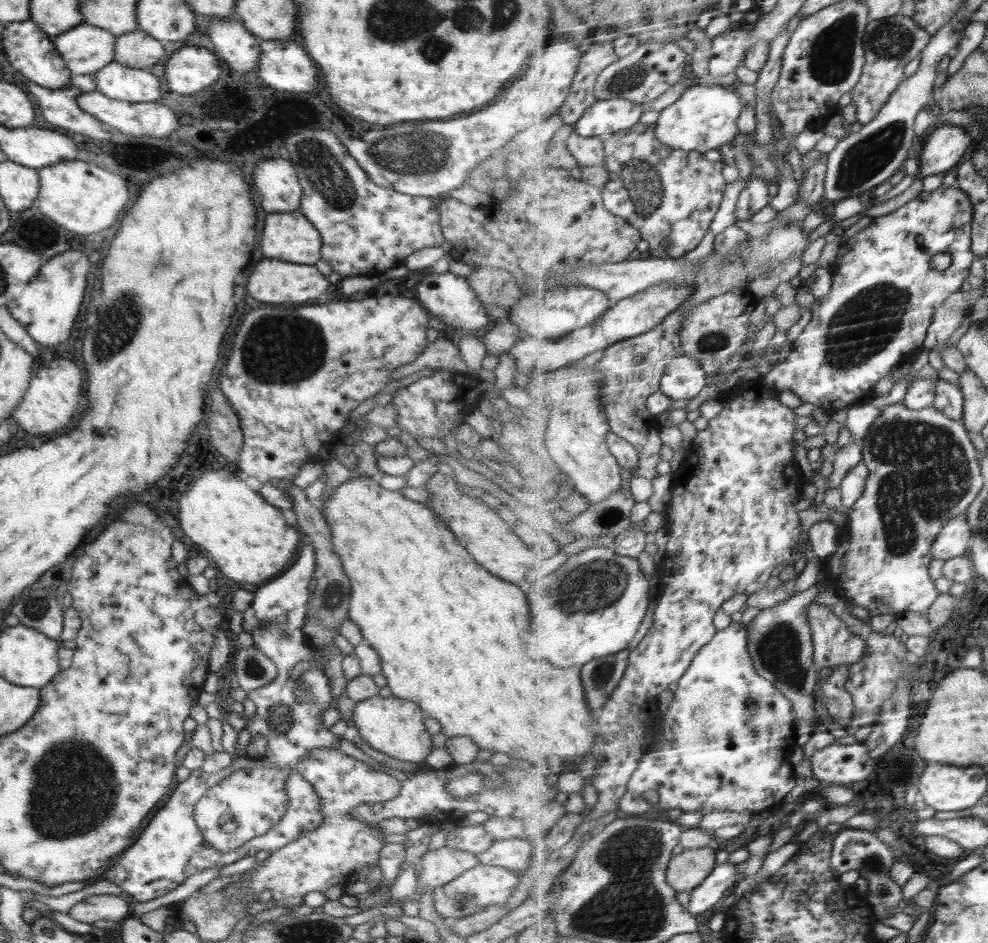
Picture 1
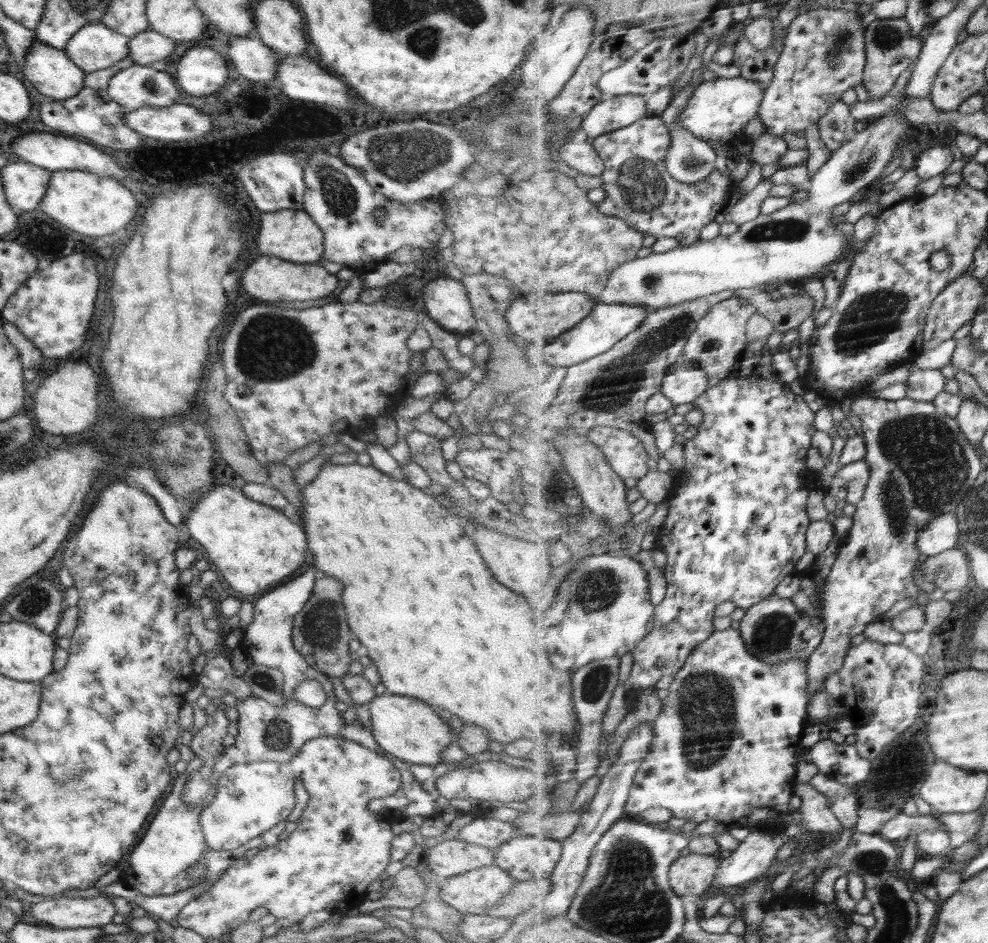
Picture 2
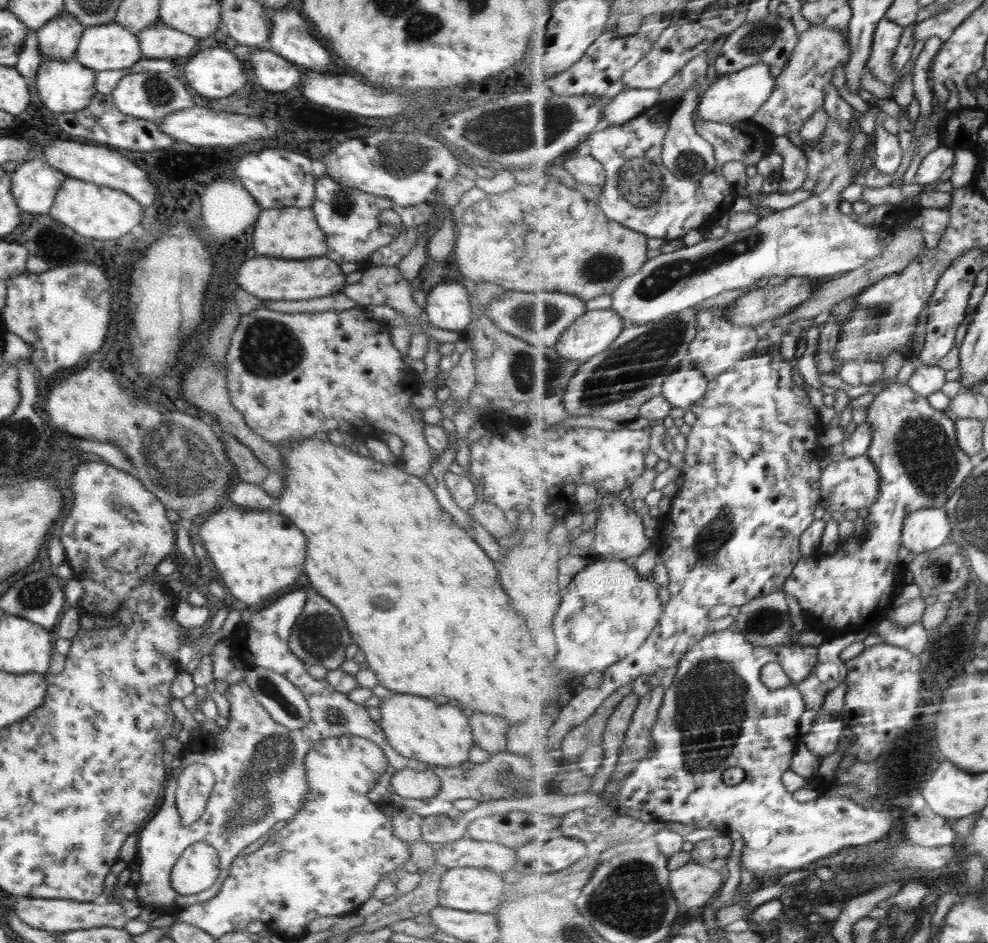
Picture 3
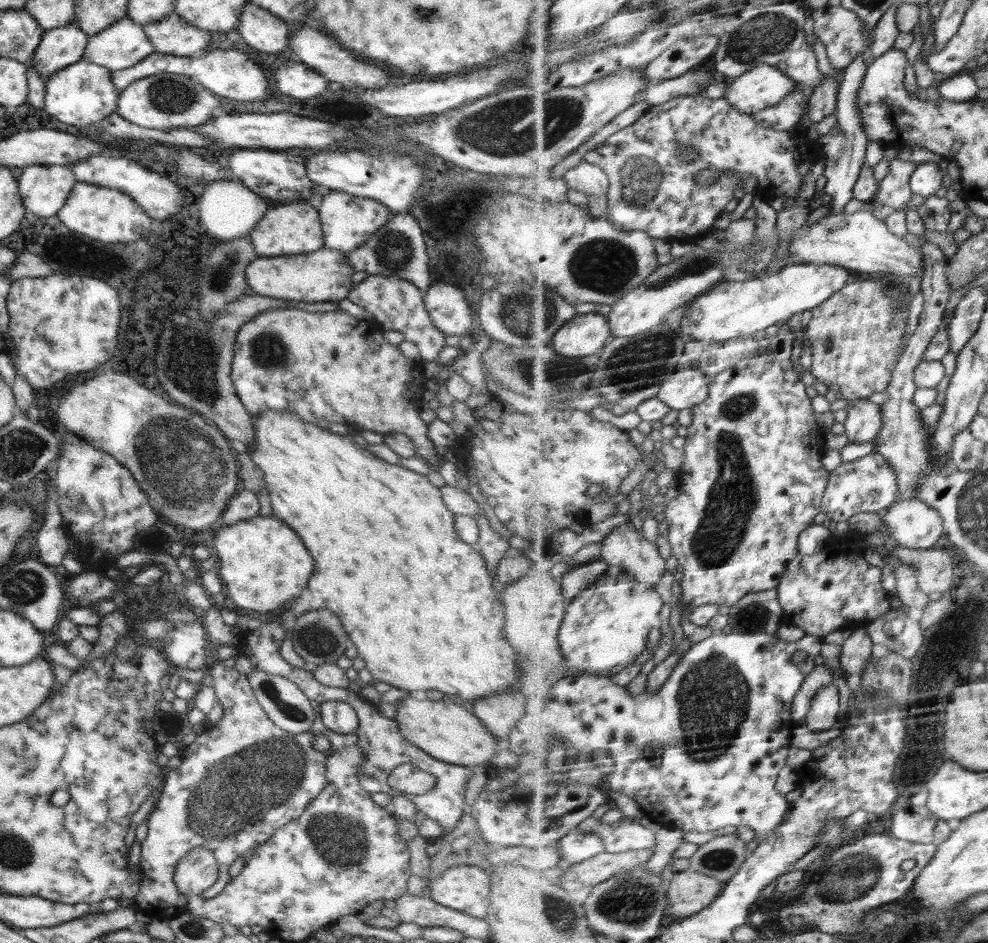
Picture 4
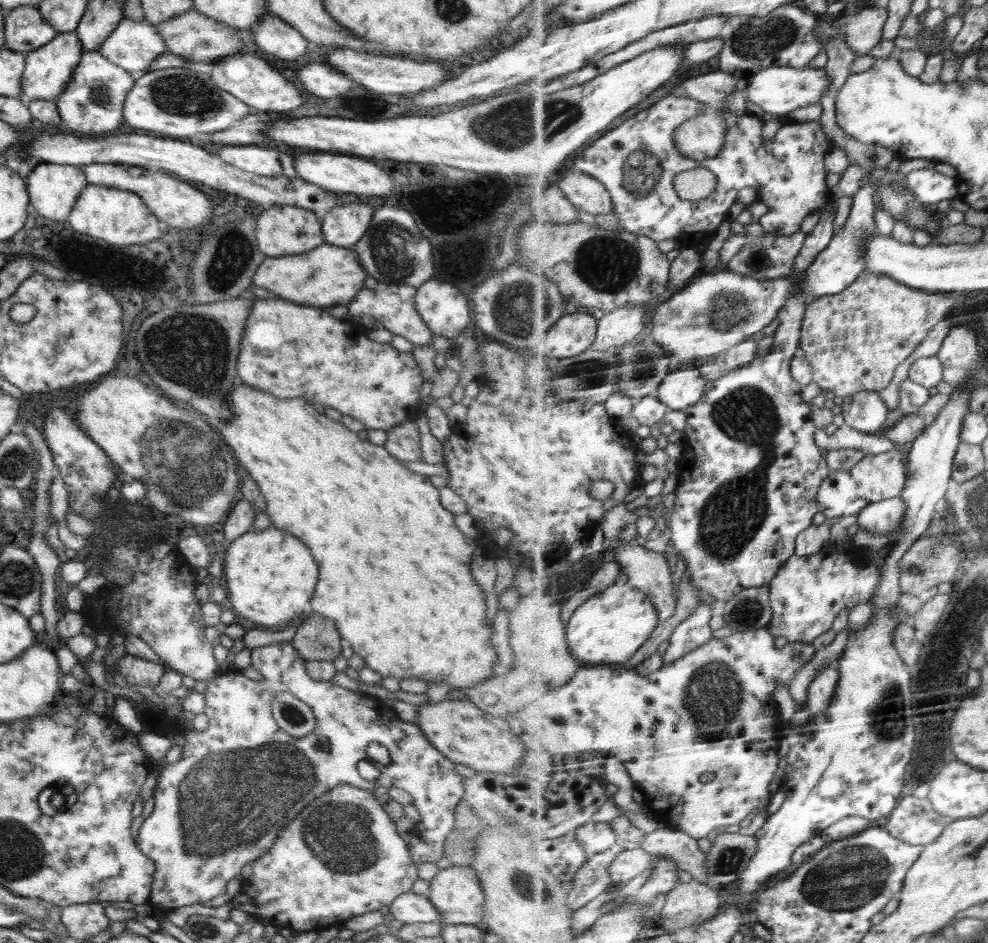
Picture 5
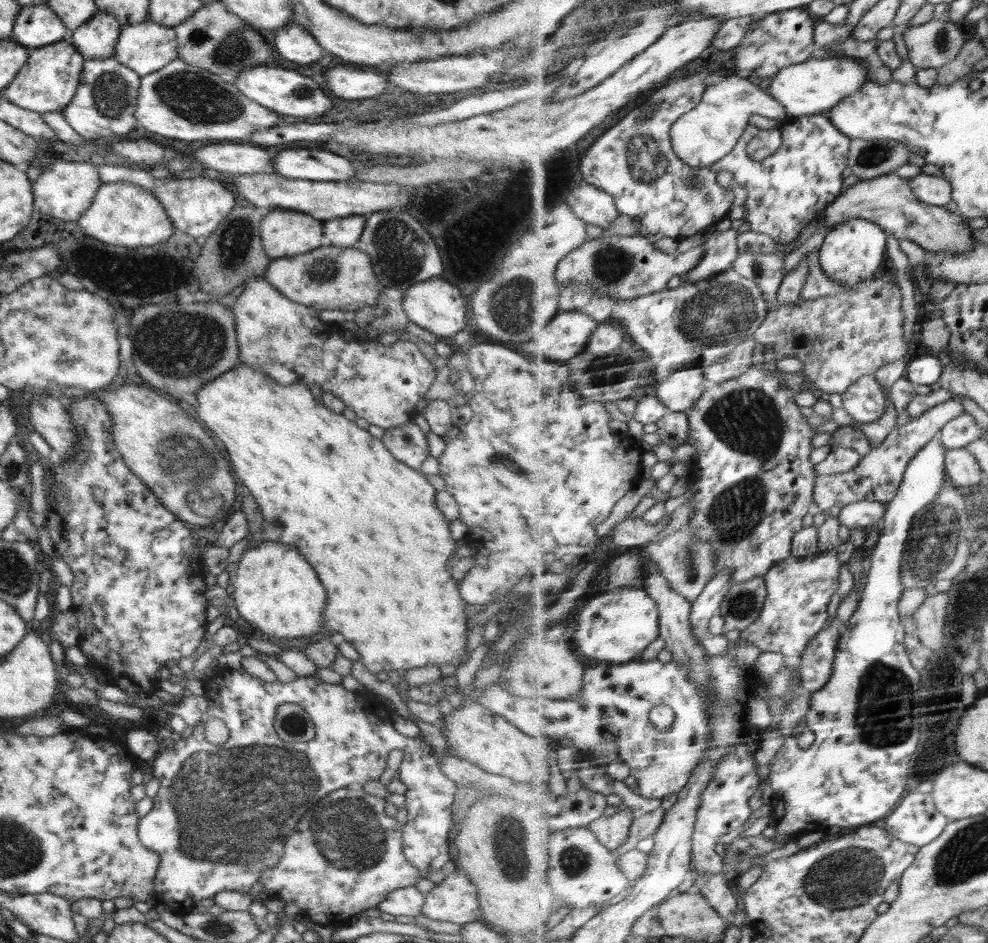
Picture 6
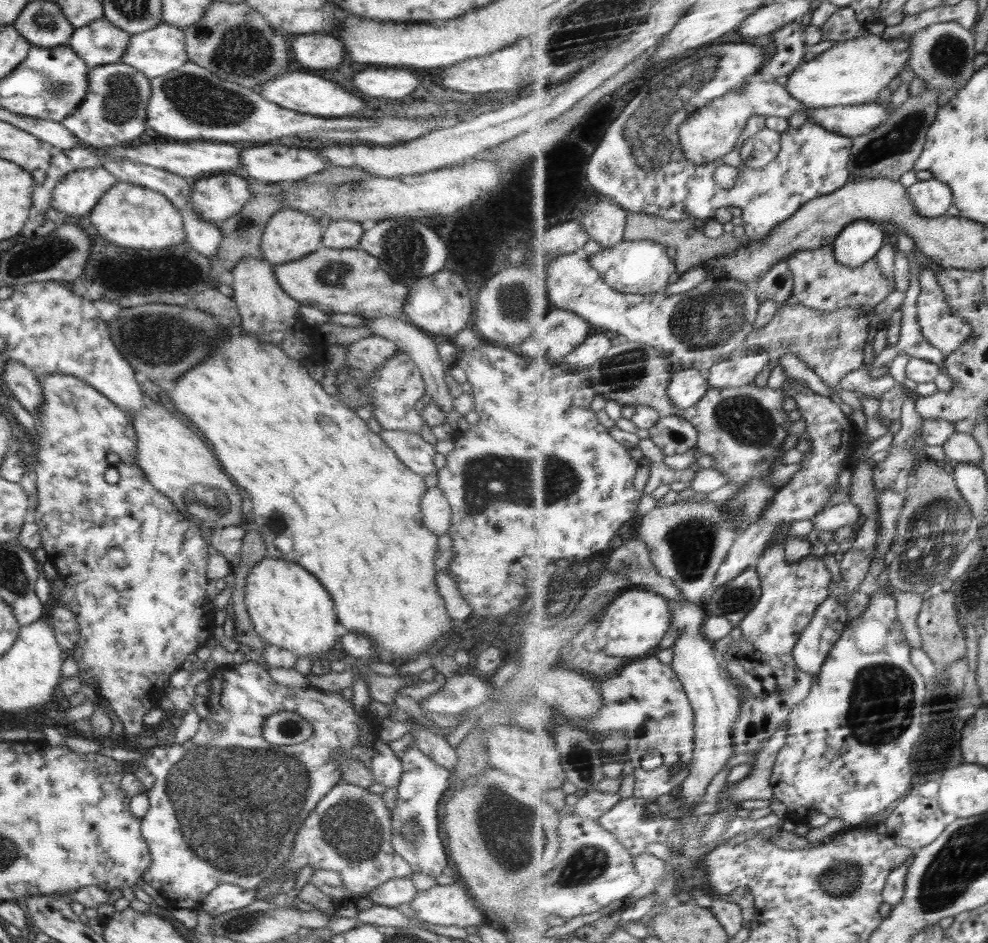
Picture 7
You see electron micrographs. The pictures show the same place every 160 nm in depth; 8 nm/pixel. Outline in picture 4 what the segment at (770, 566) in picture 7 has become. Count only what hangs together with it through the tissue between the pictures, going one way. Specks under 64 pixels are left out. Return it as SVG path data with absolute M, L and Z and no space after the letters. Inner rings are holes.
M808 556L796 558L791 562L783 581L777 590L780 594L780 603L785 610L785 622L793 623L805 630L808 635L821 636L824 639L833 632L849 628L861 629L870 626L875 620L882 618L894 608L890 592L882 586L884 570L873 565L848 566L848 562L838 562L832 558L818 568L818 572L810 574L808 580Z

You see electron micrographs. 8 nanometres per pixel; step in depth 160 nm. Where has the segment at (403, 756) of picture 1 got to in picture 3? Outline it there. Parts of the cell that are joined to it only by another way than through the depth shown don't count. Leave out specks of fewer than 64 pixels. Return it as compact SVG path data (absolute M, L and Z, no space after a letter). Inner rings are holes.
M396 693L379 706L379 725L384 738L398 754L425 762L429 768L458 766L468 761L468 752L475 746L468 717L459 706L436 704L434 700L412 694Z

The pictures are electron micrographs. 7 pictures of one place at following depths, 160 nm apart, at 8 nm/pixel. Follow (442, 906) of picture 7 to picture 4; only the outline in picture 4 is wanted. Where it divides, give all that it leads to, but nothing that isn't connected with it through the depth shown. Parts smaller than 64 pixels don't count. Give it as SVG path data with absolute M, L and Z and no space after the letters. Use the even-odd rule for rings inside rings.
M454 865L429 882L429 898L448 908L485 918L489 909L490 877L476 865Z

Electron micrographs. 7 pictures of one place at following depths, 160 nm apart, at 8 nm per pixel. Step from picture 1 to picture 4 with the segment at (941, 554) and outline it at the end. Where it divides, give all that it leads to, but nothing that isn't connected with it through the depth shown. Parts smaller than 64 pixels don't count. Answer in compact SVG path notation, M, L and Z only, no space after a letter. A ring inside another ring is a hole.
M918 498L894 503L882 517L890 534L902 547L934 548L947 532L941 512Z

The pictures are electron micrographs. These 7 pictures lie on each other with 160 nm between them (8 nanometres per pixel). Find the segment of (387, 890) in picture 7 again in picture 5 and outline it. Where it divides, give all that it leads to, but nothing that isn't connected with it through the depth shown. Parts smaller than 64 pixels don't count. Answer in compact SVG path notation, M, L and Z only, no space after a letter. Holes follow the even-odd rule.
M408 891L397 896L390 904L391 913L396 920L405 924L435 922L441 919L428 897Z

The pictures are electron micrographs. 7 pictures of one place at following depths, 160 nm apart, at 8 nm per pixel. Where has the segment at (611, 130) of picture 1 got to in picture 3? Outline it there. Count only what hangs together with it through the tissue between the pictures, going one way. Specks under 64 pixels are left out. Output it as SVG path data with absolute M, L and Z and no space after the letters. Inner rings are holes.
M629 88L608 103L601 127L624 126L646 114L659 100L660 89Z

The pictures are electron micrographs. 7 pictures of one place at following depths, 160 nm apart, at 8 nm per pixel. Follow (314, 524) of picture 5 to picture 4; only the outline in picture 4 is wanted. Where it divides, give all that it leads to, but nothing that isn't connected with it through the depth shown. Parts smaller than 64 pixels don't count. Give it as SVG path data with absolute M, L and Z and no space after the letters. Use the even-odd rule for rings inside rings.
M263 410L252 425L255 429L254 450L247 454L264 473L265 488L272 505L272 516L284 522L300 536L300 540L304 542L304 546L308 548L308 552L316 562L314 574L306 585L306 590L312 595L309 610L328 609L340 619L343 629L357 648L358 656L363 658L365 668L370 671L374 680L387 682L396 688L407 690L408 693L412 690L439 690L446 696L454 694L464 701L472 702L501 693L503 690L507 690L509 694L514 685L523 685L523 691L524 685L528 687L532 680L532 671L522 658L522 654L514 650L505 637L502 594L496 593L496 588L492 586L493 578L479 551L472 548L472 545L462 542L457 536L453 512L444 505L441 491L429 482L426 475L402 468L399 464L371 454L366 447L361 448L350 434L332 433L327 428L315 425L314 420L304 423L292 411Z

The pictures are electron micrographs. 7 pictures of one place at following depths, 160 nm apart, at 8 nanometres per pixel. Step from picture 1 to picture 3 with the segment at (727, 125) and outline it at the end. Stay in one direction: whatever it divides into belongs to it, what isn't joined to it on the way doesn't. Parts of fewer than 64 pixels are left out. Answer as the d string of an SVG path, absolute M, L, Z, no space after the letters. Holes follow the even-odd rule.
M764 63L754 65L731 75L718 76L718 80L704 93L700 107L697 111L706 122L726 122L726 124L736 124L747 120L753 121L755 115L763 109L763 106L767 104L772 94L775 93L776 87L777 78L772 74L772 67Z

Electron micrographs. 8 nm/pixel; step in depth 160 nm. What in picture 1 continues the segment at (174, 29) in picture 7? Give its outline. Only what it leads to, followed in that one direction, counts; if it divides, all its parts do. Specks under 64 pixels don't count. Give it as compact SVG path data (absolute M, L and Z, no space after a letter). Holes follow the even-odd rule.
M84 23L52 40L72 75L92 74L115 60L116 35Z

